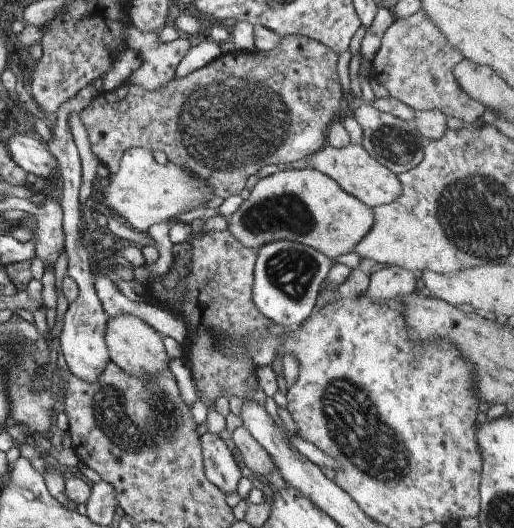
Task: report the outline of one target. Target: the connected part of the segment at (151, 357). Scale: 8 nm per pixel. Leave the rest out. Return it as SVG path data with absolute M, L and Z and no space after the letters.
M119 315L109 319L106 324L104 341L107 345L108 357L128 375L147 381L167 368L169 357L163 348L163 341L149 325L133 315Z

